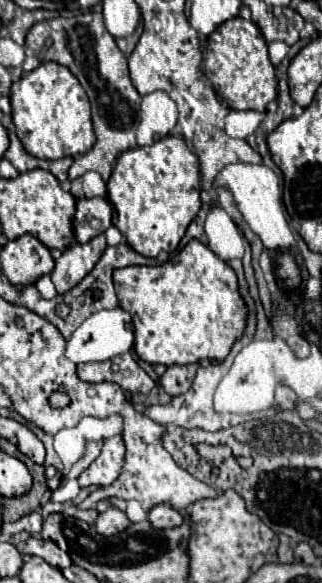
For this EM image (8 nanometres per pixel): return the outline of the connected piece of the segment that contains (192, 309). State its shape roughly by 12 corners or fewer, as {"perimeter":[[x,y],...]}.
{"perimeter":[[197,239],[115,269],[151,365],[221,361],[243,333],[237,275]]}

